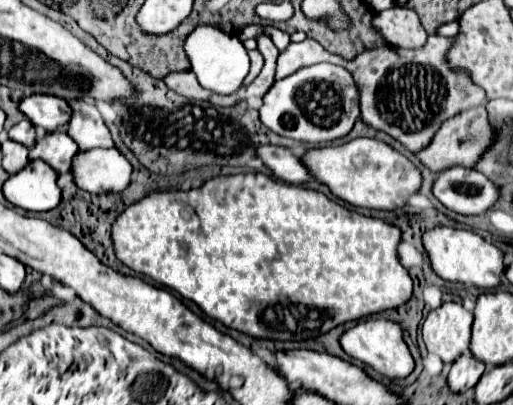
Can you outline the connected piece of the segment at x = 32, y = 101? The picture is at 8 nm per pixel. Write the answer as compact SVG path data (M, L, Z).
M30 95L20 101L20 111L32 121L34 127L44 129L46 133L60 131L68 125L72 117L70 105L60 97L50 95Z

